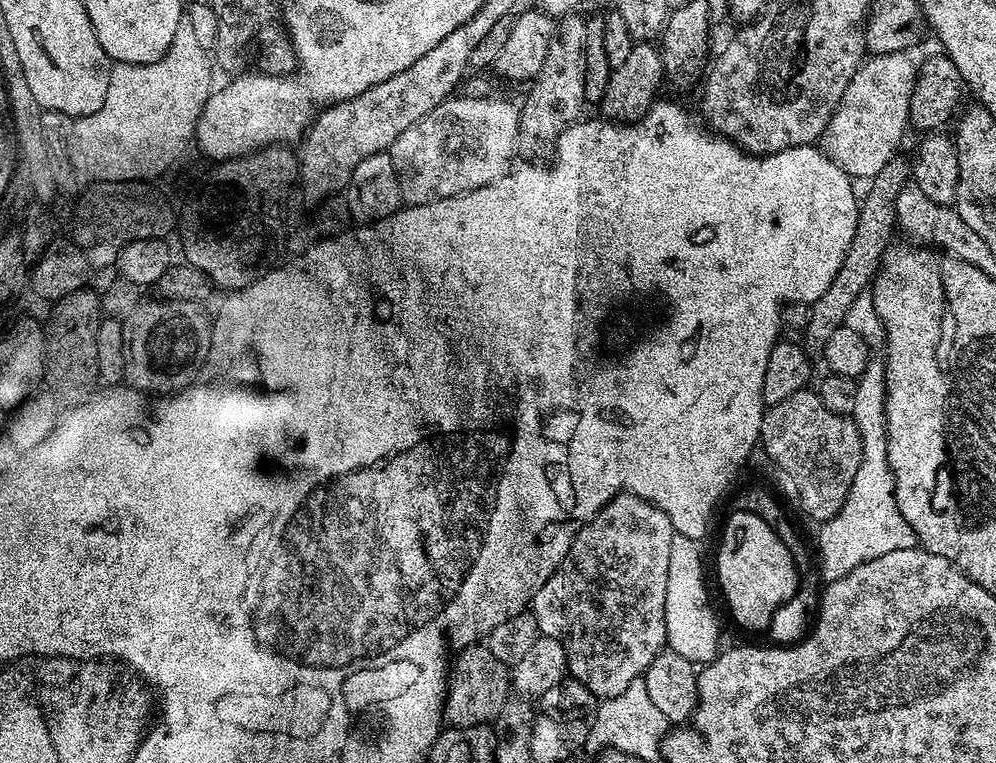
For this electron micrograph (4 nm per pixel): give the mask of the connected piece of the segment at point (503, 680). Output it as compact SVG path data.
M469 646L455 653L450 664L448 695L444 698L444 719L451 727L473 728L479 724L491 725L509 698L509 665L498 662L498 658L490 654L487 646Z

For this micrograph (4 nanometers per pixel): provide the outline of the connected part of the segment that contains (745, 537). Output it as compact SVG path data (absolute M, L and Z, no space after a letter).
M736 510L732 514L728 520L728 537L721 542L720 553L716 556L720 588L728 599L733 618L742 627L763 633L770 628L775 612L797 594L802 576L800 580L796 573L798 561L772 524L756 513Z

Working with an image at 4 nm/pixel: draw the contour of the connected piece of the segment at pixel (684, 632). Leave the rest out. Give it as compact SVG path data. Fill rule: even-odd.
M684 542L673 557L673 576L669 585L669 643L671 651L677 652L691 664L711 664L722 651L720 645L720 616L712 605L708 593L708 580L704 577L704 560L700 557L701 545Z

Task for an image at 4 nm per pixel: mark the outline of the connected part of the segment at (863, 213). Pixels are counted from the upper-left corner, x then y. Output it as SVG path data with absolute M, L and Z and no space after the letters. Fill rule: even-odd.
M897 154L893 160L886 162L882 170L878 170L876 176L871 177L868 193L863 193L860 204L860 221L854 234L854 242L850 250L846 252L846 258L834 282L830 284L830 290L822 294L807 309L808 325L804 328L804 340L802 344L809 353L823 353L826 342L834 330L845 327L850 306L854 306L854 298L858 294L869 291L870 285L876 279L876 273L880 271L881 264L884 263L884 256L890 250L893 243L892 235L898 232L898 221L896 219L896 203L904 189L909 187L910 177L914 168L911 163L903 160L903 155ZM889 243L889 244L888 244Z

